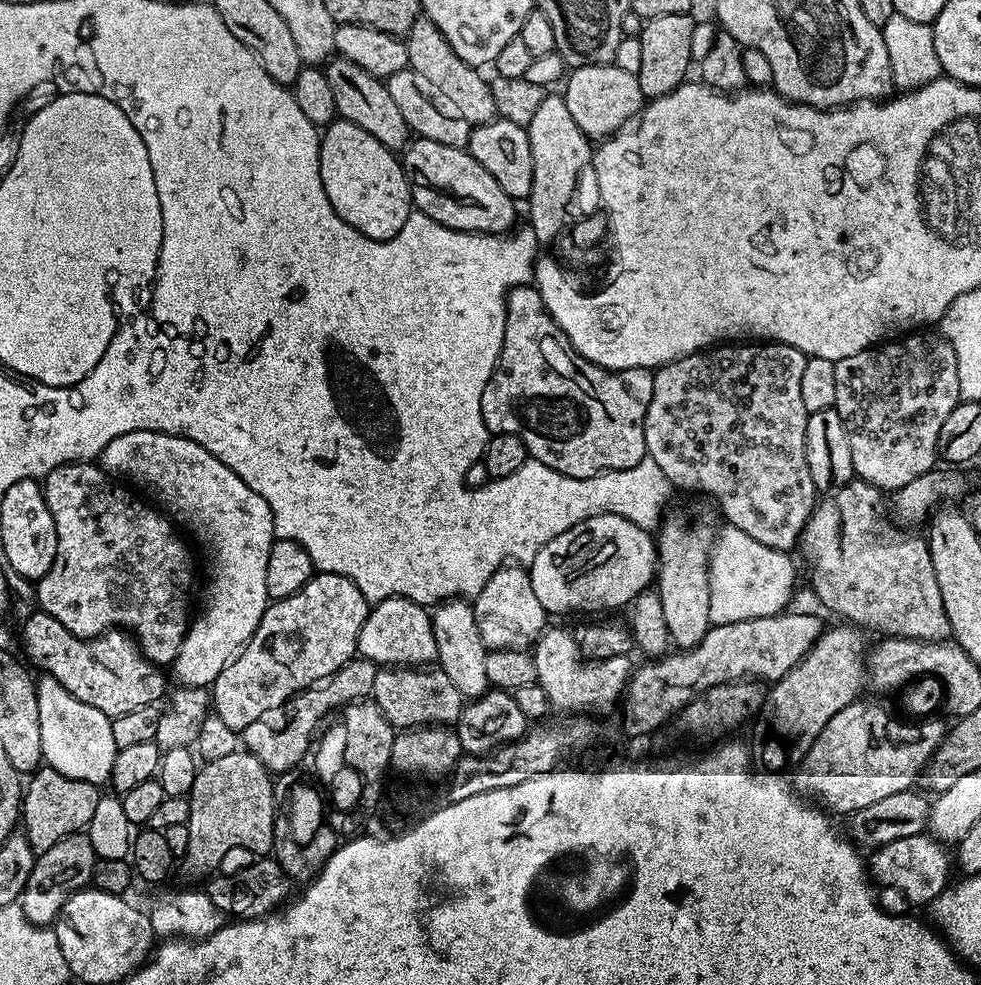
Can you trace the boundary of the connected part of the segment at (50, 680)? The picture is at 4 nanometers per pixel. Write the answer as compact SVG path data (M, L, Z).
M44 674L36 680L36 697L38 698L38 723L42 730L42 754L44 764L66 774L66 778L78 778L104 786L112 779L112 717L78 702L58 678Z

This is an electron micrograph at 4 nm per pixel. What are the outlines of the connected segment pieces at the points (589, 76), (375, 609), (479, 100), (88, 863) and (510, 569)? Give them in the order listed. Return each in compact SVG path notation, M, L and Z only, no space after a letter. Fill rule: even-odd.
M615 62L571 69L563 81L562 95L574 122L578 122L578 130L596 142L611 136L623 124L635 121L646 103L636 74L618 70Z
M401 596L375 601L366 622L362 622L356 650L363 659L373 660L377 666L431 665L436 660L436 643L429 609Z
M422 14L414 22L414 26L410 26L406 43L408 67L418 74L424 75L444 97L451 101L451 104L462 114L462 118L466 118L466 122L475 126L497 119L491 83L487 79L483 80L476 73L479 71L473 65L462 62L462 58L458 58L458 54L454 54L450 42L446 42L442 30L438 30L438 26L434 26L434 22L430 22L427 16Z
M75 832L62 842L54 842L50 850L39 853L36 865L30 874L30 882L26 882L26 890L18 901L20 908L30 918L30 922L48 926L59 917L62 906L69 900L73 892L80 891L92 879L92 870L98 863L98 853L84 832Z
M504 564L491 575L472 602L472 613L485 648L531 649L548 626L548 613L535 597L531 573L518 564Z

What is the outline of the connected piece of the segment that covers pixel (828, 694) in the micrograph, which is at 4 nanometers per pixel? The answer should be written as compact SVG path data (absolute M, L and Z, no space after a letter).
M829 627L824 630L808 653L784 677L767 689L764 704L754 720L756 725L752 728L752 744L750 743L751 763L761 773L783 773L788 760L803 761L810 746L814 746L818 734L822 734L826 722L830 722L830 718L834 718L838 710L846 710L846 706L861 699L860 691L866 688L866 644L864 648L864 640L859 636L861 633L855 627L844 627L848 628Z

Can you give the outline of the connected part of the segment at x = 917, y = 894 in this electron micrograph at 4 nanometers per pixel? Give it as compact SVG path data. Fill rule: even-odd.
M923 831L910 834L910 838L897 838L895 842L886 842L886 846L875 849L867 857L866 867L877 885L880 883L884 888L901 892L912 904L927 906L934 898L938 898L938 894L949 888L948 875L954 872L954 856L949 845Z

